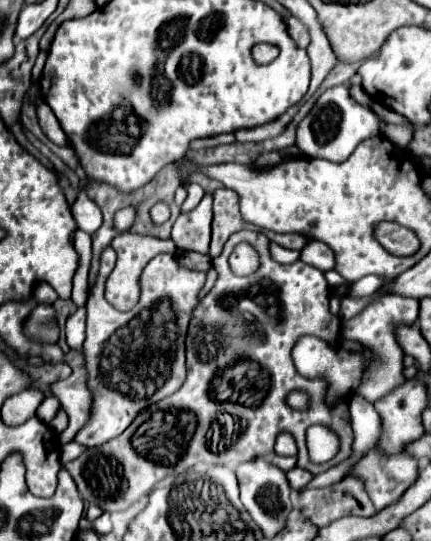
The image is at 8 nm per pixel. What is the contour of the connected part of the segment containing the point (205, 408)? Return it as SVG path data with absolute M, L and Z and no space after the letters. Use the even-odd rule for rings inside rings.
M247 229L237 231L229 237L229 241L223 247L223 253L213 259L213 267L219 273L217 283L211 289L211 293L199 301L193 313L191 325L189 325L187 379L181 385L181 389L175 391L171 397L163 399L163 403L143 409L135 417L135 421L125 429L125 433L119 435L119 439L113 439L111 443L105 443L103 447L87 449L81 457L65 465L79 489L79 495L87 503L99 505L103 511L111 513L111 511L123 511L131 507L139 497L147 495L161 479L165 479L167 475L185 473L197 461L203 461L209 465L235 467L255 457L273 455L273 445L279 433L293 435L297 449L299 449L297 465L313 475L319 475L331 469L333 465L351 457L353 429L351 429L349 405L345 401L337 401L335 407L327 407L325 405L327 381L325 379L305 379L303 375L297 373L293 359L291 359L291 349L295 347L297 339L303 335L313 335L323 341L329 341L331 347L339 347L341 319L331 315L329 311L331 287L327 279L323 277L323 271L303 263L301 259L291 265L277 263L269 253L269 239L261 231L247 231ZM241 241L253 243L261 255L261 269L249 277L237 277L229 269L229 263L227 263L233 247ZM291 389L303 389L311 395L311 407L307 411L295 411L285 403L287 393ZM311 423L327 423L327 427L335 427L339 435L343 435L343 447L339 449L339 455L331 459L331 463L315 465L307 459L305 429Z

